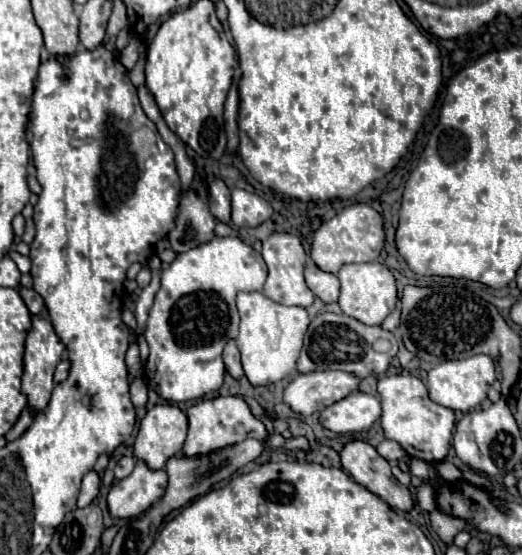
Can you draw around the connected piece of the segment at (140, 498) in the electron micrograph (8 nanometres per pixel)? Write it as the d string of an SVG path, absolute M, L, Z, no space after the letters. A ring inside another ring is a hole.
M137 461L133 473L121 481L115 481L107 505L109 513L117 519L133 519L145 513L153 503L165 495L167 475L165 471L151 471L143 461Z

